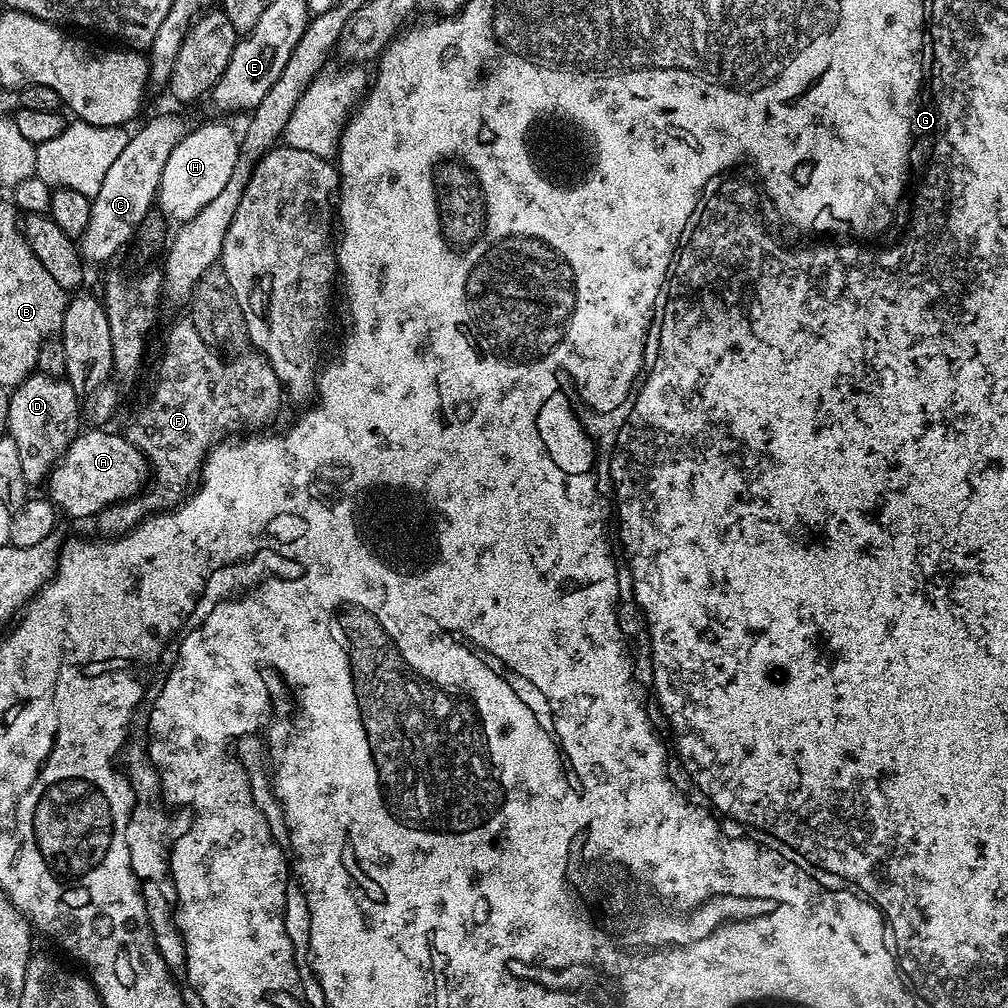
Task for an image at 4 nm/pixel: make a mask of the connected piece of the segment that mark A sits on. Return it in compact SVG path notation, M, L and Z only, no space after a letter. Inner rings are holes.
M84 430L73 438L62 458L52 468L46 481L47 499L61 513L76 520L95 518L107 504L129 500L145 487L150 476L147 458L135 448L127 435L108 430ZM92 431L92 432L88 432Z

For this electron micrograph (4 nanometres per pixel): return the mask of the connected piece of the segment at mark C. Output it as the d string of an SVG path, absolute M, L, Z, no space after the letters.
M160 114L150 119L136 134L129 137L125 149L118 154L113 165L106 170L106 175L99 187L98 194L94 196L90 212L90 221L86 230L78 238L80 255L89 263L104 262L116 255L139 231L139 227L153 211L161 184L162 171L165 170L166 161L174 146L178 144L186 131L186 125L176 116Z

